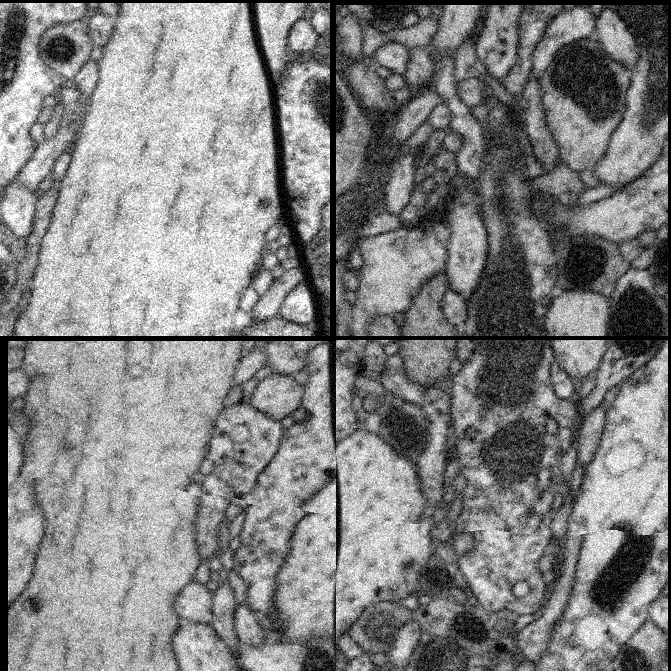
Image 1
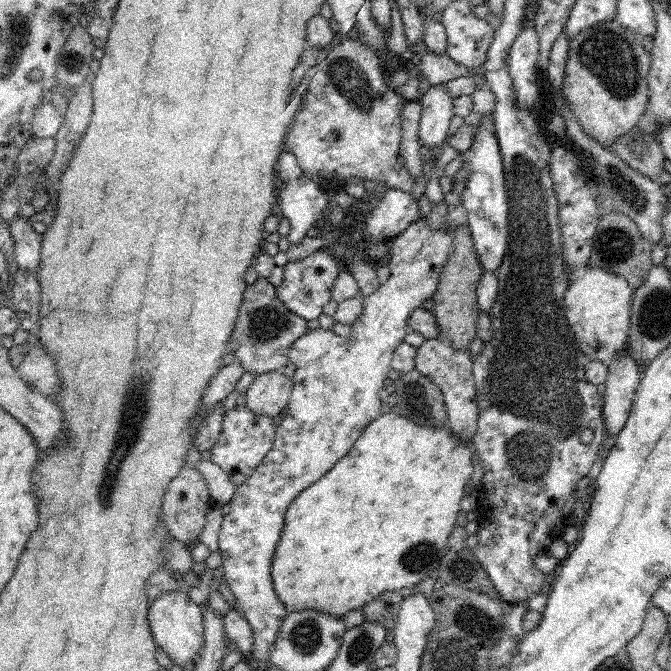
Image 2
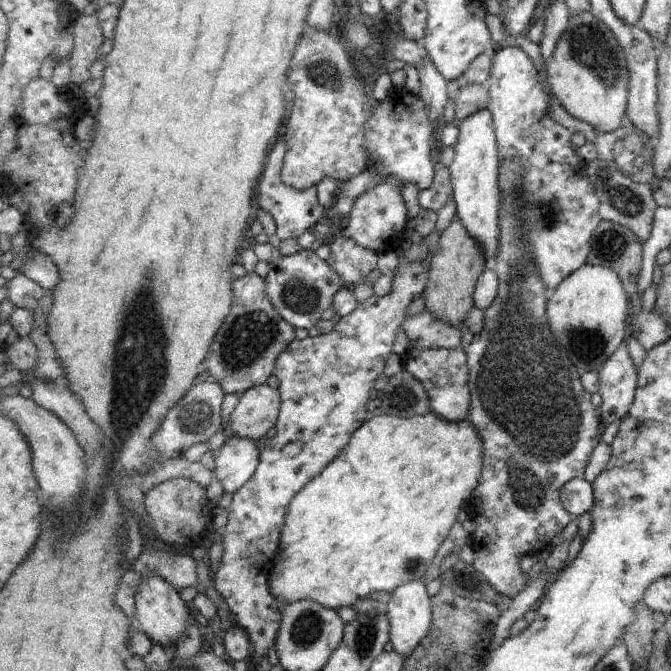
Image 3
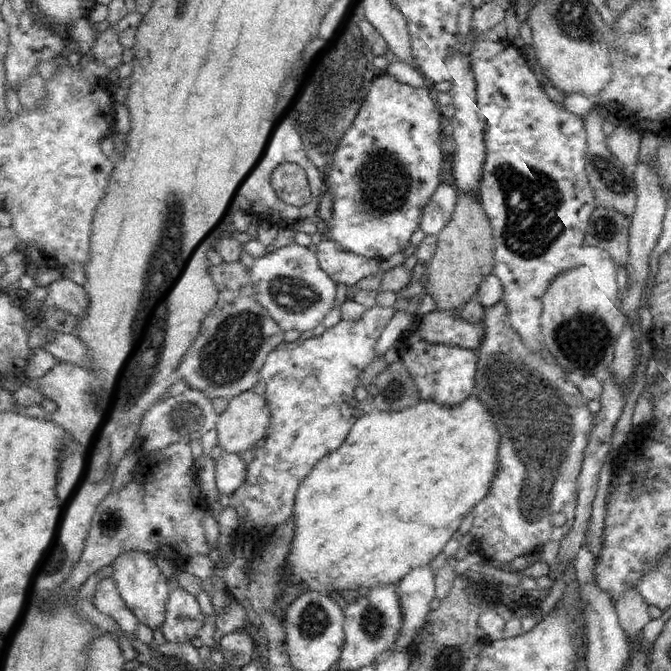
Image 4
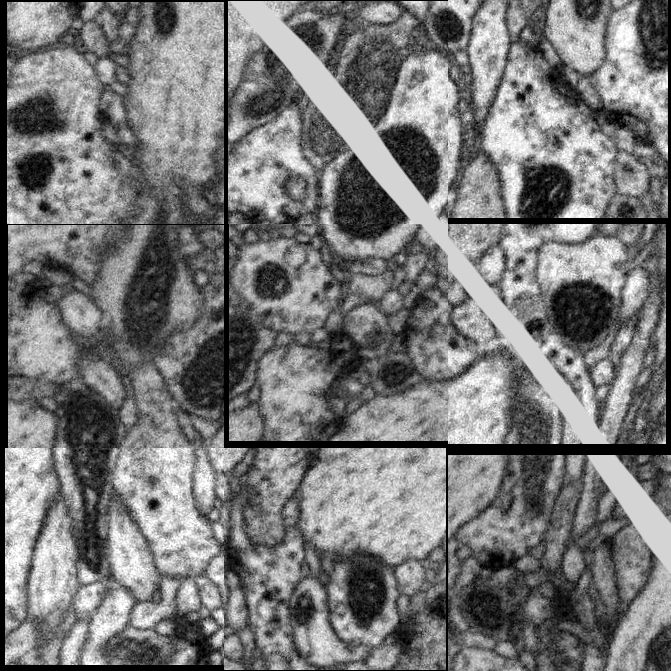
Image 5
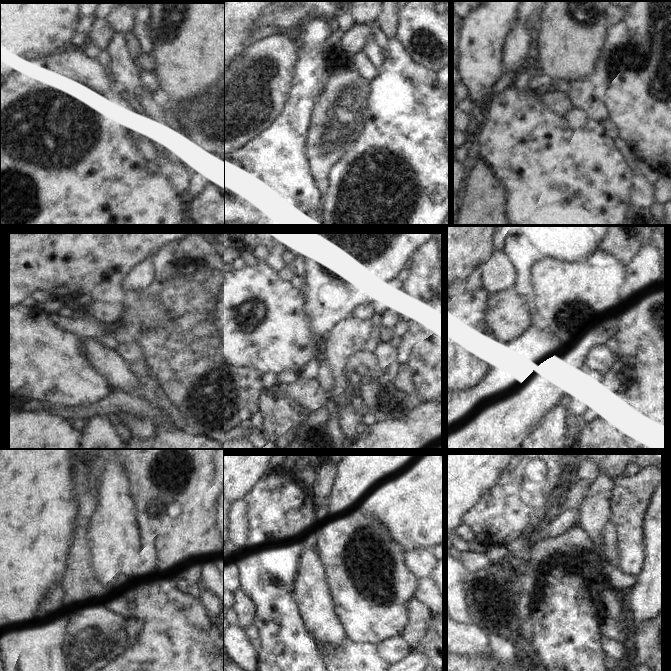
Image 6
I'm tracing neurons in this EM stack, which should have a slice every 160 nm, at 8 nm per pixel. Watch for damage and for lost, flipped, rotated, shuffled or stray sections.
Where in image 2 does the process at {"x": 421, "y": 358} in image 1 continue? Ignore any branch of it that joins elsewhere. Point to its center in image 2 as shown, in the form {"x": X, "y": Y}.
{"x": 457, "y": 307}

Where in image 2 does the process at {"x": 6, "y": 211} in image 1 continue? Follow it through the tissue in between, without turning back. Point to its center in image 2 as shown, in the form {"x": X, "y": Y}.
{"x": 28, "y": 244}

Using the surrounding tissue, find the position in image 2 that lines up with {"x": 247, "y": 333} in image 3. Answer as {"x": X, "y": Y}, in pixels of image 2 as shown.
{"x": 254, "y": 326}

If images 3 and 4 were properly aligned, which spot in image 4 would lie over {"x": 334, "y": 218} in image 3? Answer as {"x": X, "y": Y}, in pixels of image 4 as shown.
{"x": 331, "y": 222}

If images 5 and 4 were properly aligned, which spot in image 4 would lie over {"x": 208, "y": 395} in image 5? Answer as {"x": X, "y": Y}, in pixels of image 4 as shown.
{"x": 208, "y": 382}

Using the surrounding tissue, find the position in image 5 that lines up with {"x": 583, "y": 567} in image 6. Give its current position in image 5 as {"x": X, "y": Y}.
{"x": 581, "y": 586}

